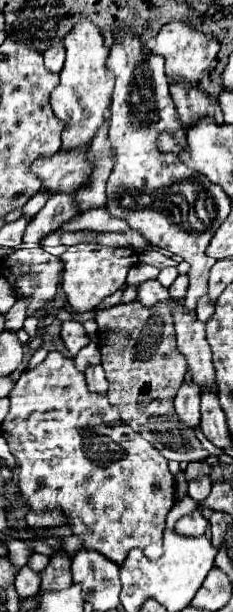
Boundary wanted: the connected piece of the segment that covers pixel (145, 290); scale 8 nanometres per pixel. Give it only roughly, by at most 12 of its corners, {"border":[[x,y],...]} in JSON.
{"border":[[159,280],[137,286],[137,300],[145,306],[169,298]]}

